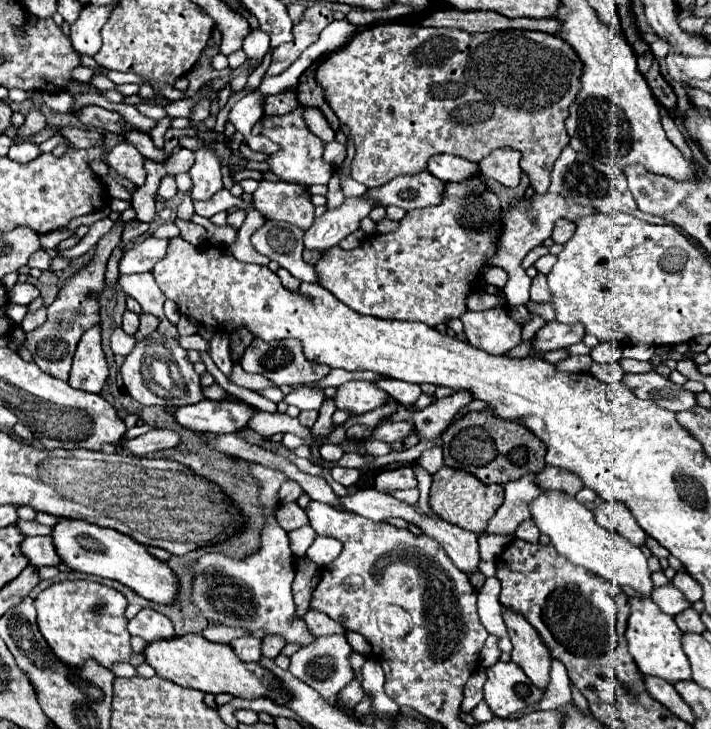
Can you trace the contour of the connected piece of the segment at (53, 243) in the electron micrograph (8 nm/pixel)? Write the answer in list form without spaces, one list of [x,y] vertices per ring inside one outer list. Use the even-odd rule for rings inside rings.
[[[53,231],[47,234],[40,235],[40,244],[43,249],[55,249],[56,246],[63,240],[71,237],[74,231]]]

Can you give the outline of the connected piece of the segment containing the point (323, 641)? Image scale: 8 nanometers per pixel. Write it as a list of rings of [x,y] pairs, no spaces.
[[[329,634],[329,636],[321,636],[315,638],[311,644],[303,646],[301,650],[297,650],[291,656],[291,666],[289,672],[299,678],[301,682],[313,686],[325,700],[333,700],[343,686],[347,686],[353,678],[353,670],[349,664],[349,656],[351,656],[351,646],[345,638],[345,634]]]

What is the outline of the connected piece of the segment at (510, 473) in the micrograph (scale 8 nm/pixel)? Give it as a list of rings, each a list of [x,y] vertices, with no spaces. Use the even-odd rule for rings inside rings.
[[[489,410],[471,412],[449,426],[443,434],[443,456],[445,466],[467,470],[483,484],[507,484],[545,468],[545,444],[535,434],[529,434],[519,422],[493,418]]]

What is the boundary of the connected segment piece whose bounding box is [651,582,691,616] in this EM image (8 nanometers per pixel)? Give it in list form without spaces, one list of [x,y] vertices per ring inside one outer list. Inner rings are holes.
[[[671,582],[665,584],[665,586],[661,586],[661,588],[655,588],[655,590],[651,592],[651,598],[653,598],[653,602],[655,602],[665,614],[671,614],[671,616],[677,616],[679,612],[683,612],[685,608],[691,606],[691,602],[685,600],[683,592],[677,590],[675,586],[671,586]]]

